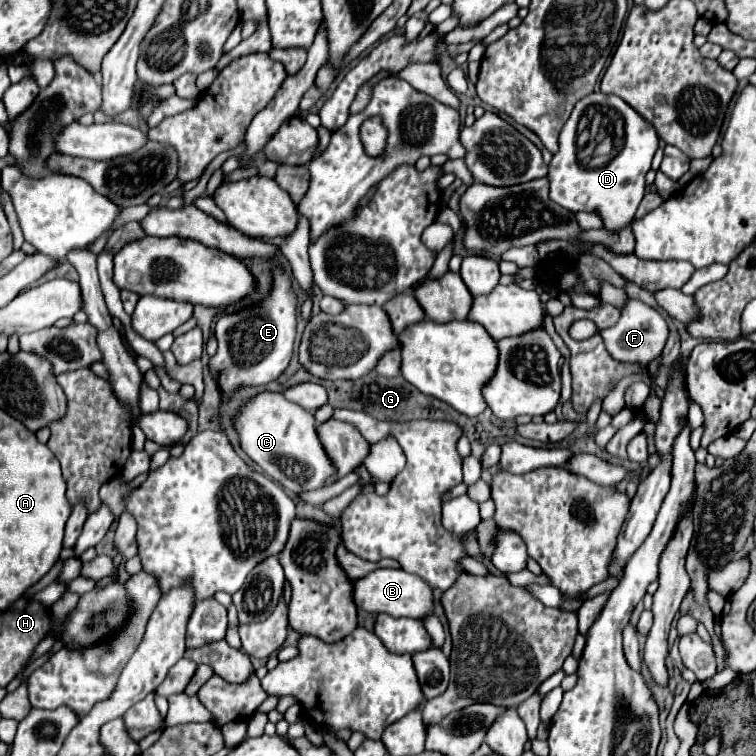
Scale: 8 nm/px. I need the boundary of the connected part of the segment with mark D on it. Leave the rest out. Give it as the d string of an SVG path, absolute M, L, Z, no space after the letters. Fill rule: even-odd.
M593 92L579 100L559 134L559 152L549 164L551 200L571 212L599 212L607 230L631 222L645 194L645 174L659 146L655 128L619 96ZM581 120L585 126L581 128ZM597 120L609 122L597 122ZM611 124L611 126L607 126Z

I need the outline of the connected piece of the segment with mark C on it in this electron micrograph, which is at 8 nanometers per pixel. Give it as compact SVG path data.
M259 392L241 404L239 412L233 416L233 428L243 452L259 464L267 476L277 480L285 490L289 488L289 492L321 488L335 472L317 438L315 426L317 422L313 414L293 402L287 402L281 392Z

